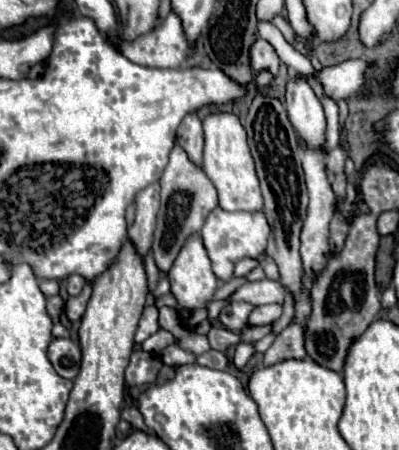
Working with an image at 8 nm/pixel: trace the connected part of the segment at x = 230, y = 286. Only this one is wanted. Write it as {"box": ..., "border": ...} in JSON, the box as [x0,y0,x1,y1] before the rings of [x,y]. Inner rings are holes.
{"box":[212,277,246,301],"border":[[[233,277],[230,281],[223,283],[214,293],[212,301],[223,300],[229,297],[239,286],[245,284],[246,278]]]}

